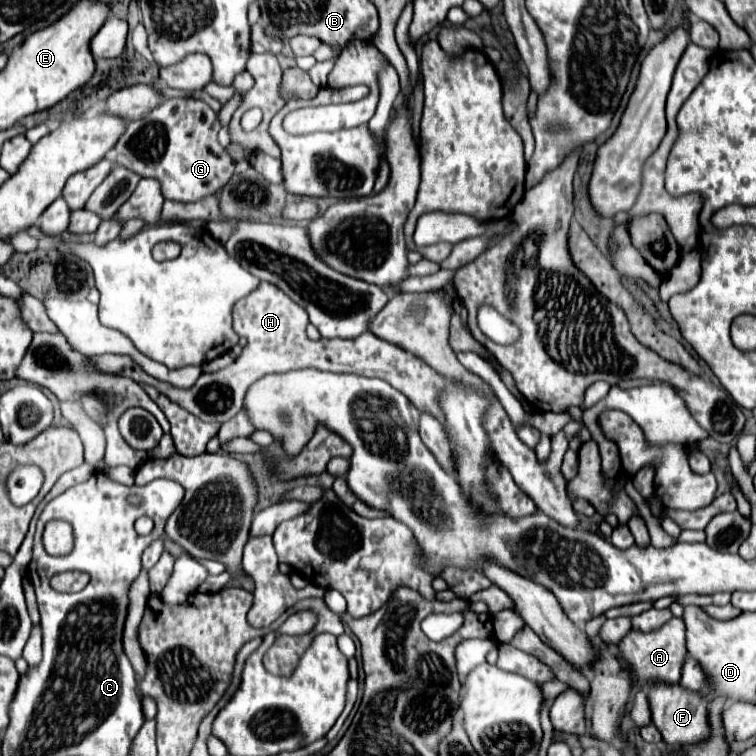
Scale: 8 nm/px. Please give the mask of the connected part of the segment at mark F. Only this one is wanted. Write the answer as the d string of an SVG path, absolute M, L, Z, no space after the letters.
M653 685L649 689L649 703L651 703L651 721L661 731L663 741L671 747L685 747L703 743L711 737L711 723L709 723L709 701L695 691L681 689L679 685Z

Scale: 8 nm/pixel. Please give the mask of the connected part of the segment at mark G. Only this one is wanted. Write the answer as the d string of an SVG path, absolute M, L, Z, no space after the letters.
M173 97L163 105L157 105L143 119L127 125L115 145L115 163L131 169L139 177L159 181L165 199L193 203L215 193L235 171L233 159L217 141L219 129L217 113L207 103Z

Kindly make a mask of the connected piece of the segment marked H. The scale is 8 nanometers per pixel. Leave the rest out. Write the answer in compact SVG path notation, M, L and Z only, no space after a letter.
M261 281L261 285L251 291L245 299L239 299L233 307L233 329L247 339L247 345L243 347L243 353L235 359L235 363L227 369L221 369L211 375L201 375L197 383L183 391L173 389L171 385L165 385L163 381L157 381L155 377L149 377L143 369L137 369L129 357L121 355L93 355L87 357L91 365L97 367L97 371L105 375L123 375L139 385L151 385L159 393L165 393L171 401L181 405L191 415L199 417L207 423L225 423L231 417L235 417L243 409L243 397L249 389L249 385L257 379L261 379L267 373L281 373L291 369L303 369L303 367L315 367L321 371L333 371L333 373L355 373L365 377L379 377L385 379L389 385L399 389L407 399L421 411L431 417L435 417L445 427L445 415L441 409L441 391L447 387L445 379L431 369L425 361L415 357L413 353L379 339L375 335L361 335L355 339L319 339L311 341L305 335L305 327L309 323L307 311L297 305L293 299L289 299L277 285L269 281Z

